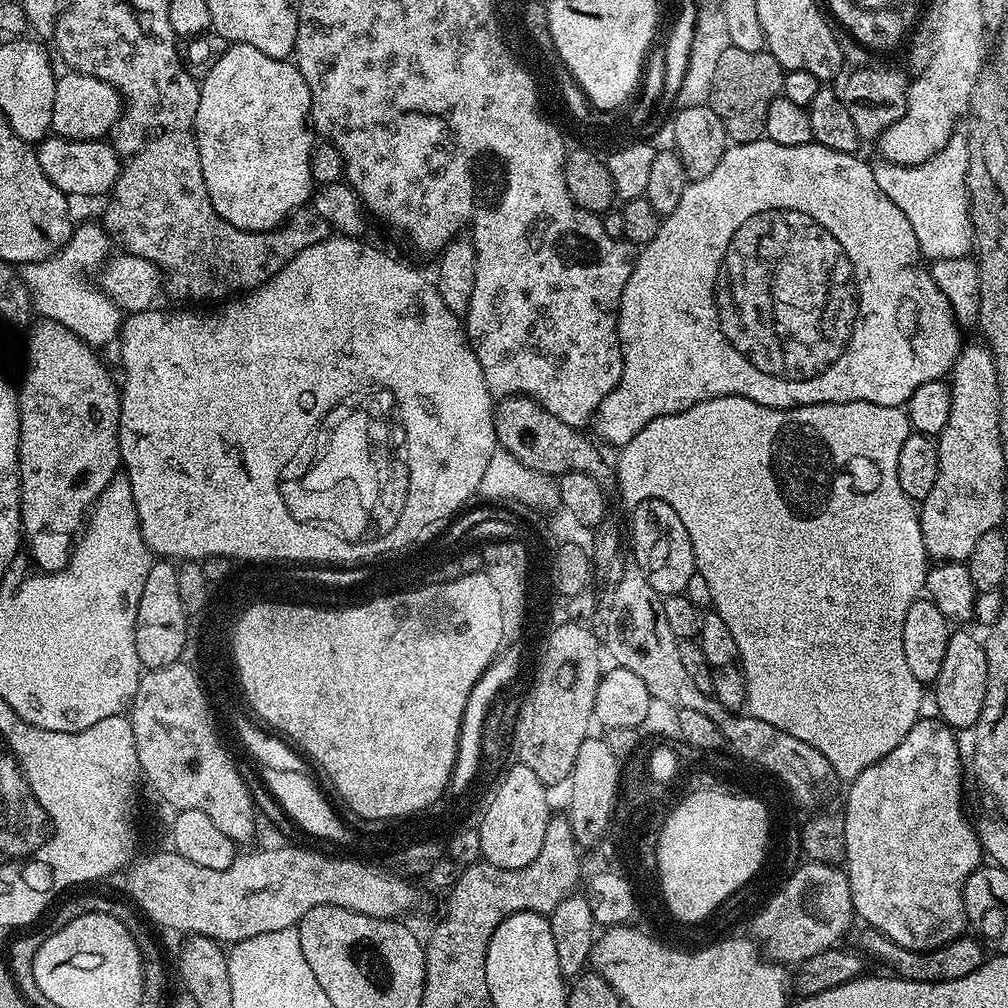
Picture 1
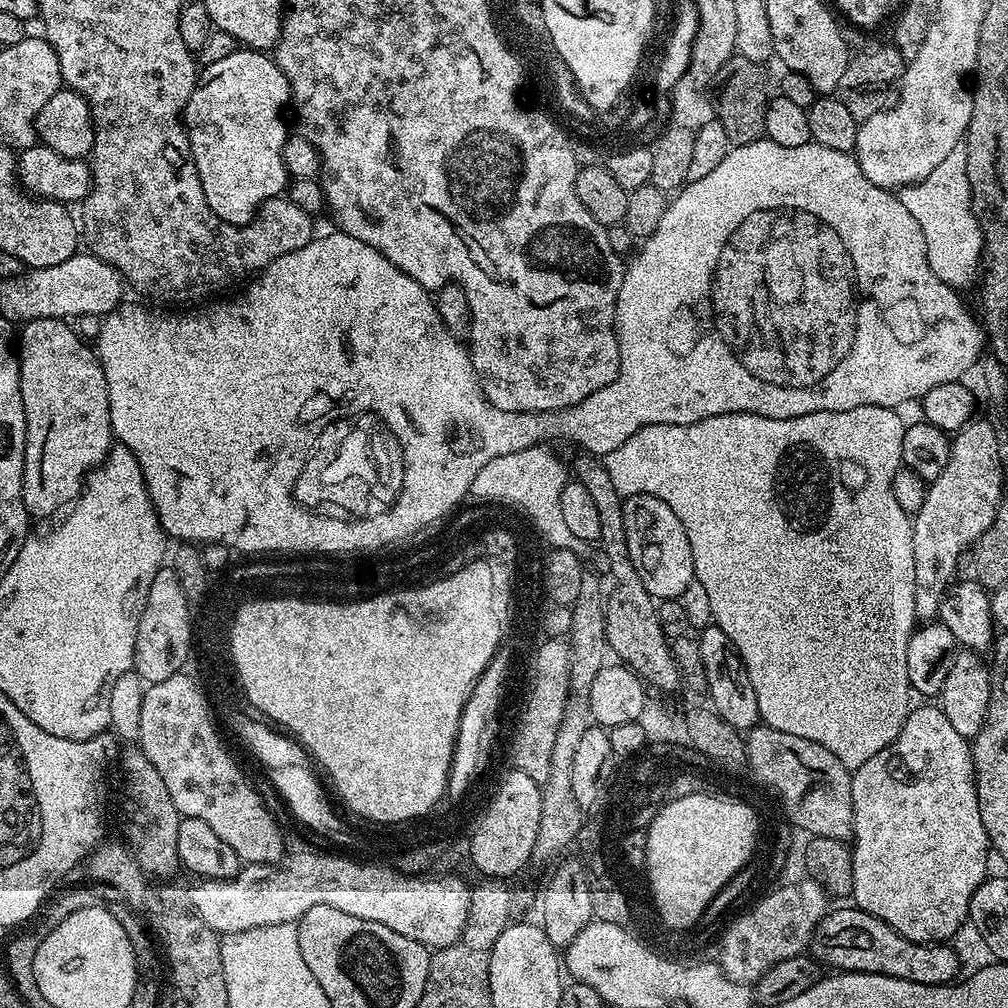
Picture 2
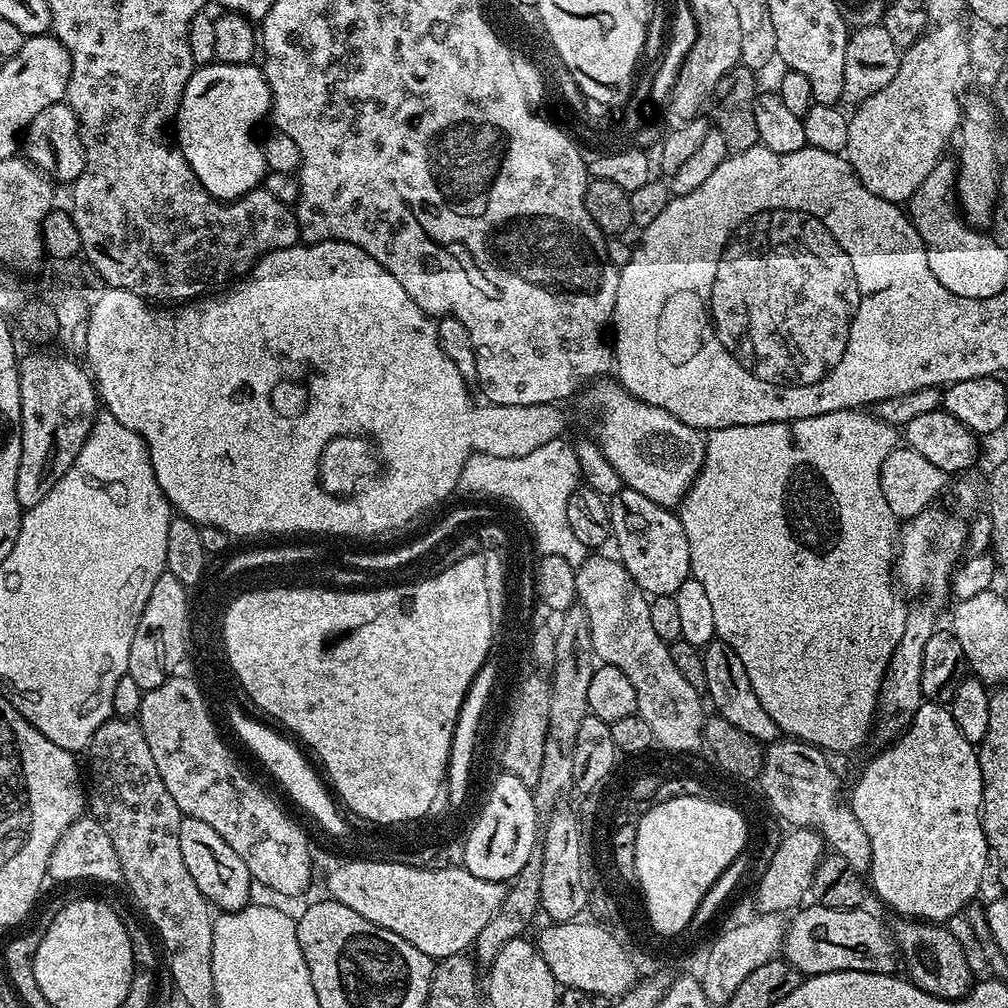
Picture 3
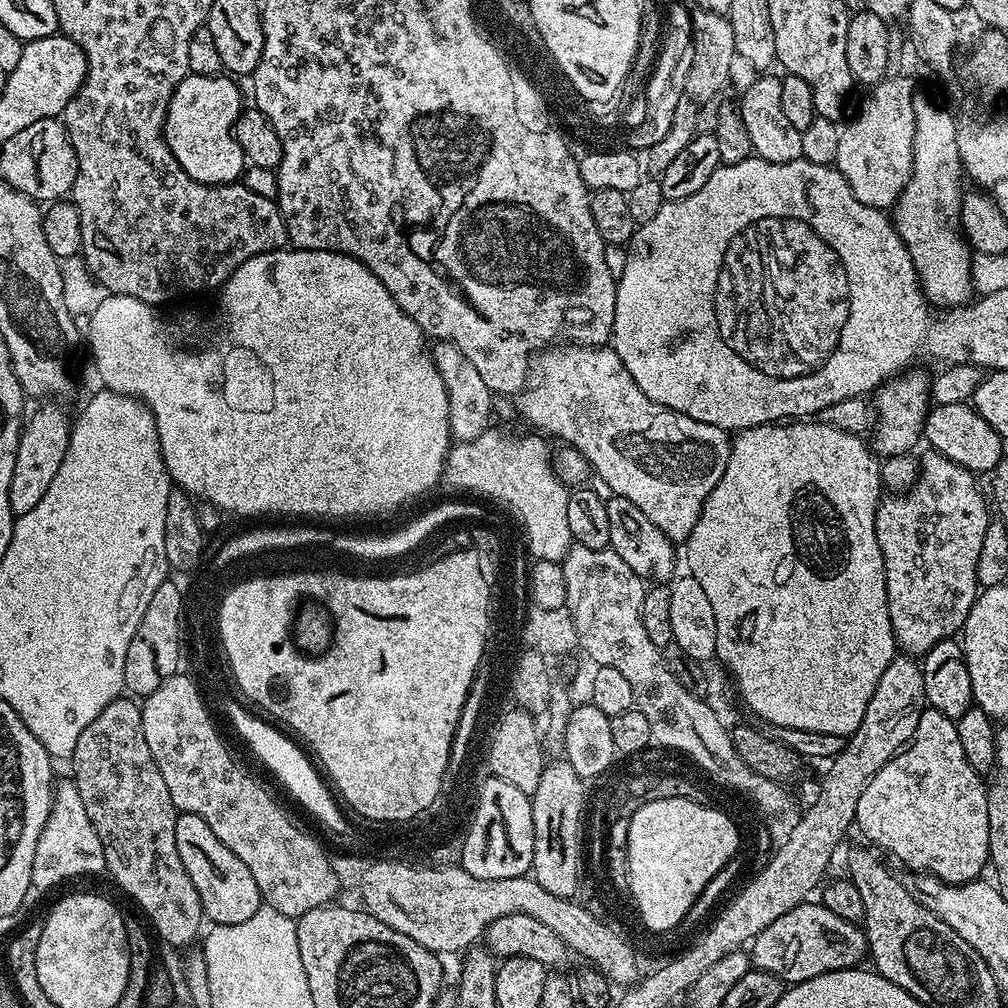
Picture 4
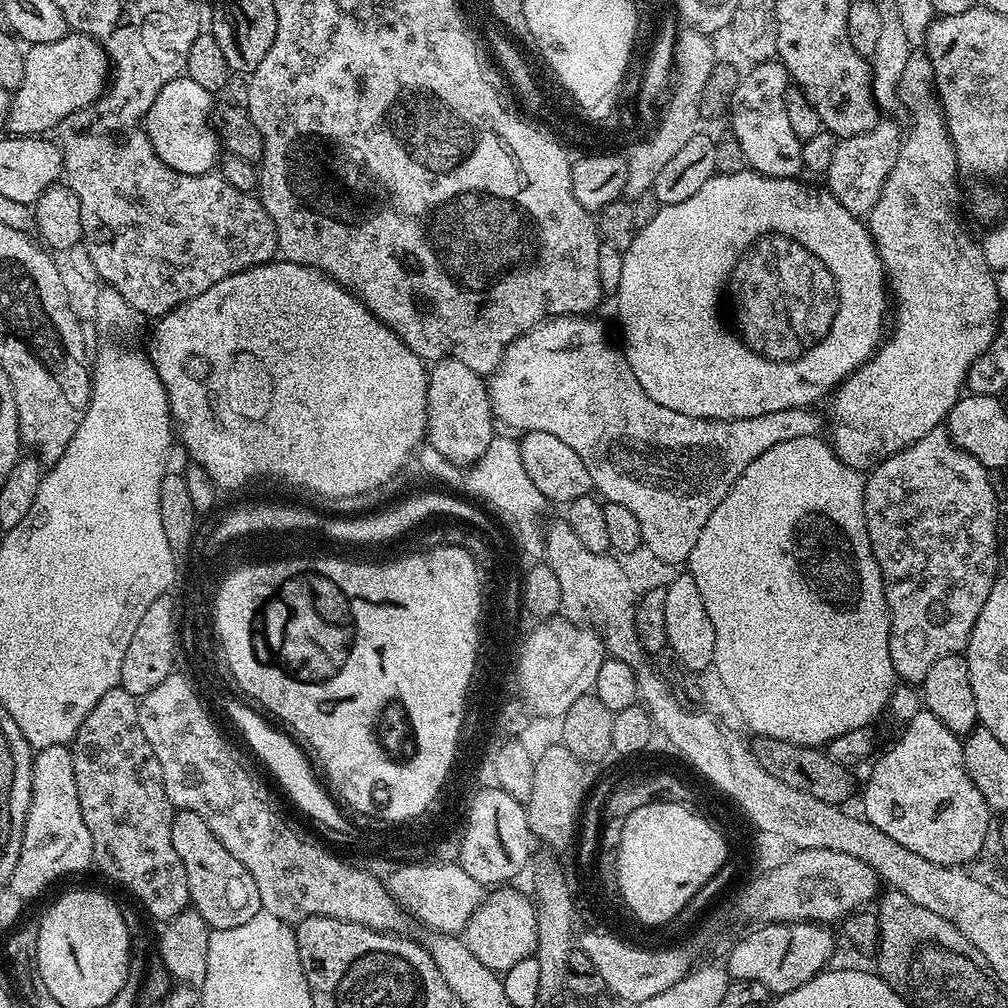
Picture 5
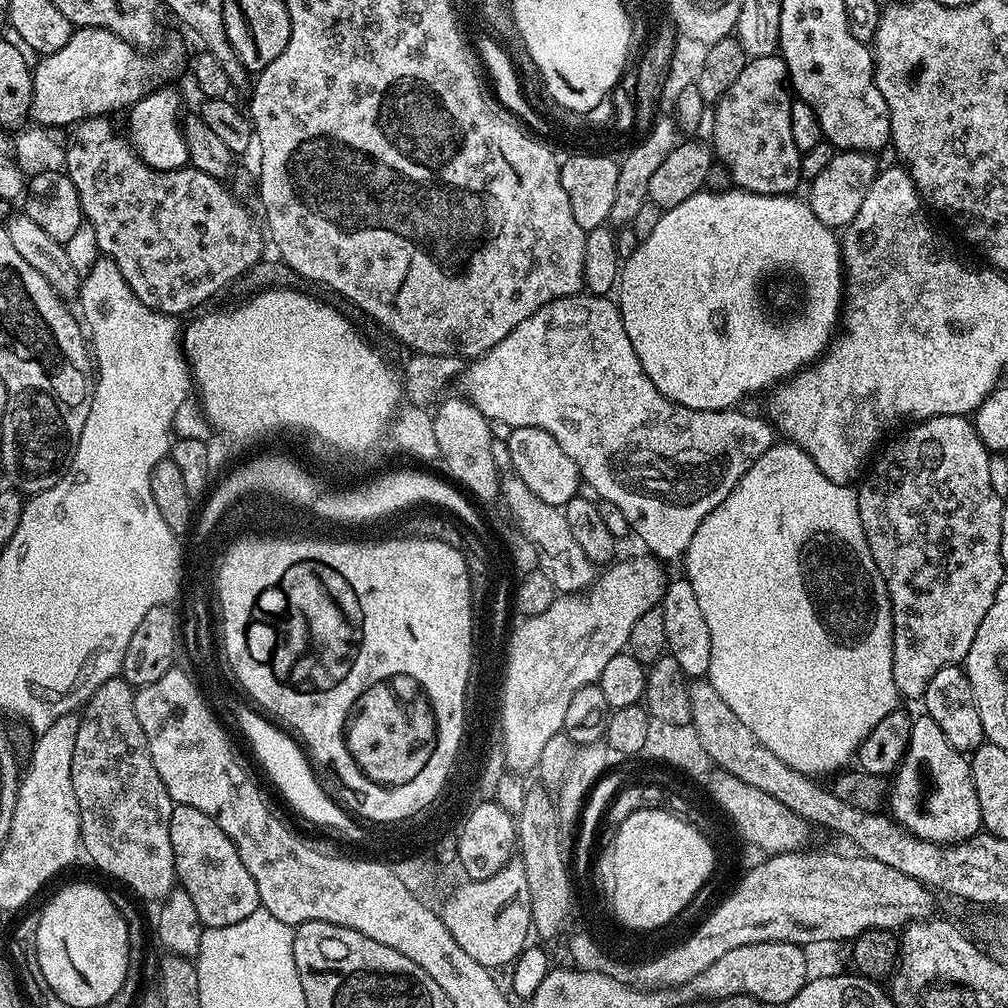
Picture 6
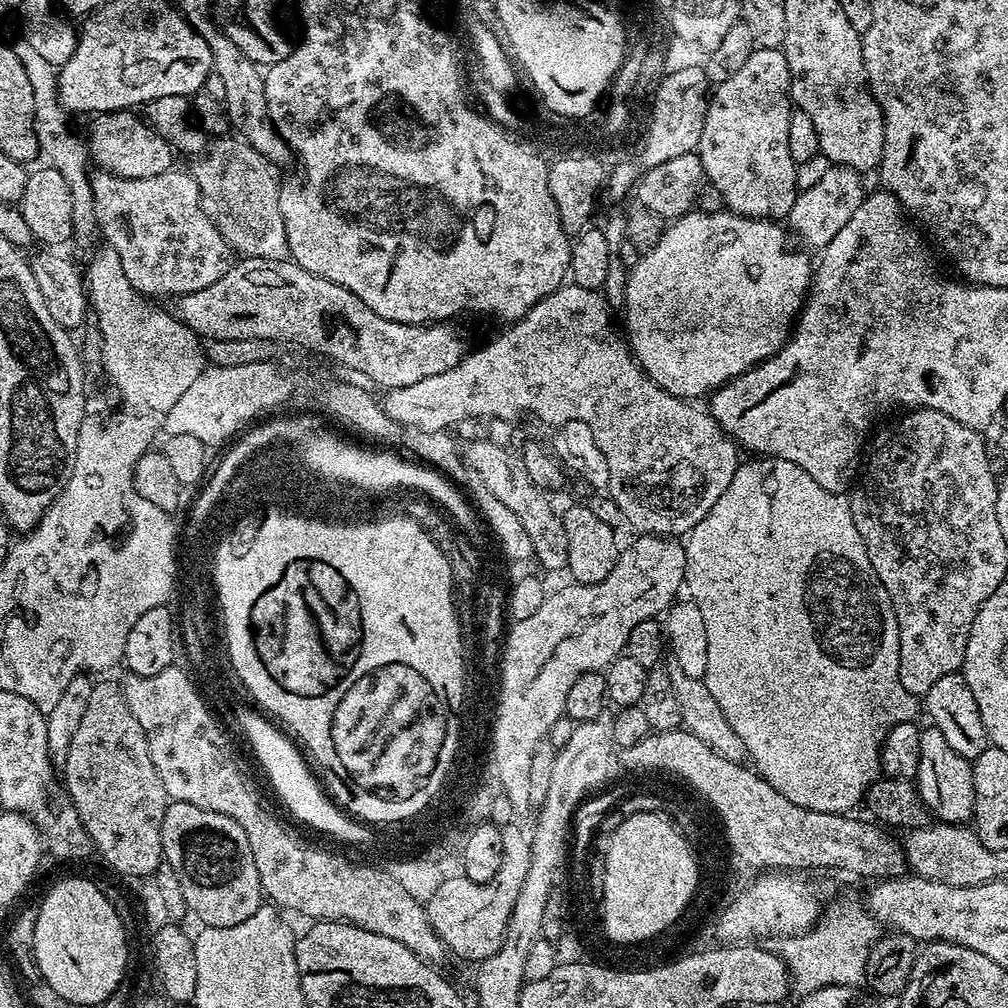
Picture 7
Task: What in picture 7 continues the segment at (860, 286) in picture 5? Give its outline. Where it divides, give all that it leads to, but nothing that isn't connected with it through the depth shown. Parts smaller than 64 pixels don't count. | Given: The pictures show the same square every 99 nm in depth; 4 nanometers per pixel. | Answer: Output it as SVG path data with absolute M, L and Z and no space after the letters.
M693 210L684 216L677 216L665 227L664 233L660 235L660 241L652 248L643 253L644 256L636 265L630 268L625 282L625 300L622 309L624 324L628 327L628 338L626 344L637 364L643 368L646 375L654 381L662 390L666 390L671 396L681 398L696 398L692 396L704 396L721 388L736 376L741 376L746 370L750 370L755 364L761 364L768 357L784 345L794 328L794 321L798 313L804 307L804 297L808 294L808 285L812 282L814 271L813 261L808 261L803 256L805 253L791 252L788 249L789 237L785 229L779 228L777 221L772 218L761 218L759 216L740 216L737 212L721 210L714 213L706 213Z

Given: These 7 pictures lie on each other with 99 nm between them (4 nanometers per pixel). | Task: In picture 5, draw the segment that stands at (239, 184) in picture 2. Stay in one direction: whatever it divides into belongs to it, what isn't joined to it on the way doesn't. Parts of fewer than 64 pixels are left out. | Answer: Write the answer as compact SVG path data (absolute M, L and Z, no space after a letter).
M186 74L166 82L166 86L158 90L158 98L154 98L154 106L150 106L150 110L144 116L142 127L158 158L162 158L166 166L182 174L203 177L211 173L208 171L215 164L217 167L222 156L222 145L216 139L216 129L212 127L213 107L213 93L195 82L190 82Z

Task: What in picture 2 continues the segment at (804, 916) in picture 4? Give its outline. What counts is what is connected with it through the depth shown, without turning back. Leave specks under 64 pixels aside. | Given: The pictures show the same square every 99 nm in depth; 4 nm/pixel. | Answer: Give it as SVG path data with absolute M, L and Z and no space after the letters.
M855 906L840 908L837 912L836 909L829 911L824 921L817 926L810 945L815 959L821 965L829 964L832 967L829 969L840 972L873 972L919 984L950 984L961 975L960 956L948 947L952 946L947 943L915 944L913 940L900 936L886 922Z

